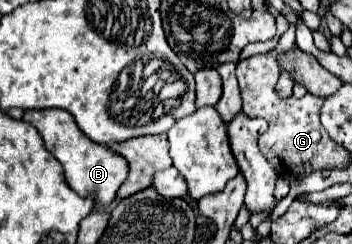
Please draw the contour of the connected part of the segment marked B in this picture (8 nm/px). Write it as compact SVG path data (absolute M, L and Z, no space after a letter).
M60 108L52 110L30 110L24 114L24 120L30 122L40 136L44 138L46 148L56 156L56 160L64 166L68 186L80 196L92 196L96 206L108 206L114 202L120 184L126 180L128 162L124 156L112 152L108 146L92 142L74 122L72 114Z

